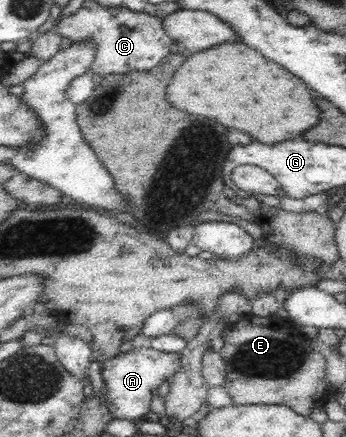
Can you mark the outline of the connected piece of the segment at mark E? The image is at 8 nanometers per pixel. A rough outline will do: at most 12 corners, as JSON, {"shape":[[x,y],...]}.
{"shape":[[253,316],[221,336],[233,405],[301,415],[330,394],[309,333]]}

